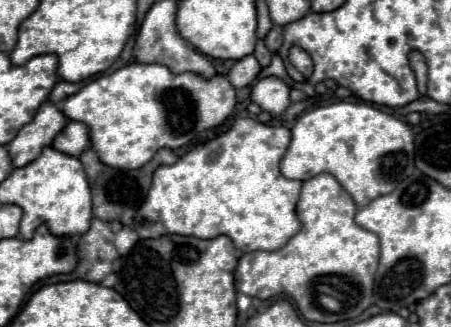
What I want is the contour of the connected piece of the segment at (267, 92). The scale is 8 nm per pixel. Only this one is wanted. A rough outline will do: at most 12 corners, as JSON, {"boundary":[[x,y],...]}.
{"boundary":[[278,77],[258,79],[252,101],[280,115],[290,105],[290,87]]}

